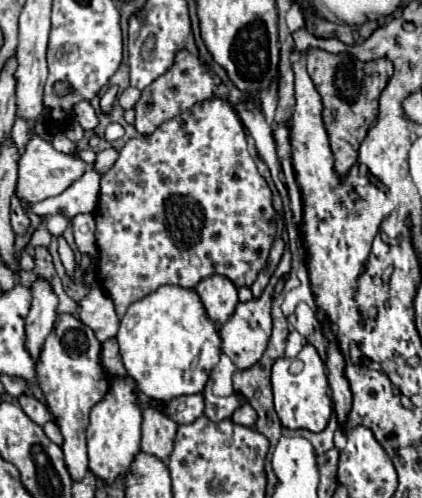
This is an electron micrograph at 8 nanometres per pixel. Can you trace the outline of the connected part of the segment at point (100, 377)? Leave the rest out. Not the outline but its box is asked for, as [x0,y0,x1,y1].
[37,314,109,480]

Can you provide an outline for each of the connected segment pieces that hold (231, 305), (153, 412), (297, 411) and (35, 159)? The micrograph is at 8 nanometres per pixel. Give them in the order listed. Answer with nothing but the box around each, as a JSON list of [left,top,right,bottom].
[[197,276,237,324],[141,400,177,460],[271,344,333,432],[15,136,91,204]]

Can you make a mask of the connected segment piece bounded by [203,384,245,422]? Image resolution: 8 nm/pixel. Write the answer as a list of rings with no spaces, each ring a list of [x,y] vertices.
[[[209,384],[203,390],[203,394],[205,394],[205,406],[209,406],[209,420],[213,420],[213,422],[221,422],[221,420],[231,418],[233,410],[245,402],[241,394],[233,394],[233,396],[227,396],[227,398],[215,396],[211,392]]]

